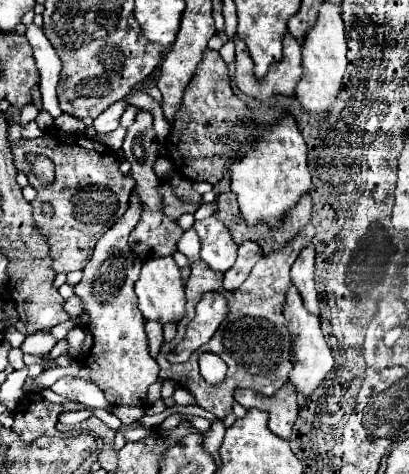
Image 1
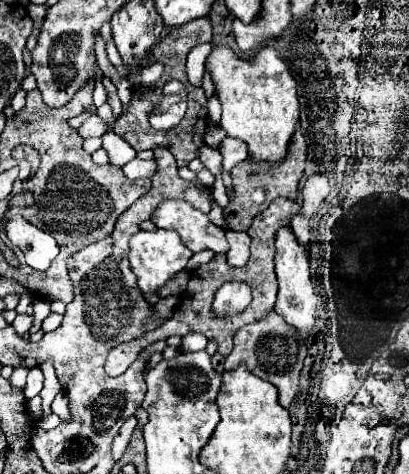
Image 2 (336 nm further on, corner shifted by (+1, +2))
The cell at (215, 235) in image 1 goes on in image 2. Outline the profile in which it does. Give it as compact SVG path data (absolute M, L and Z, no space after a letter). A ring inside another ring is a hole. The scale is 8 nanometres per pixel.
M161 201L151 221L161 229L171 229L179 233L181 241L193 251L213 251L227 253L225 231L209 221L205 213L187 205L185 201Z

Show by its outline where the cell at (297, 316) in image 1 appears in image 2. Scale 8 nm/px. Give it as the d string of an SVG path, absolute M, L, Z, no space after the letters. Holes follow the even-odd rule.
M289 225L279 227L275 247L277 247L275 273L279 279L279 295L277 295L277 303L273 309L277 315L281 315L285 319L287 325L295 327L299 331L299 335L309 337L315 331L315 305L317 305L317 297L315 297L313 283L311 283L311 273L309 273L309 255L295 241L295 235L291 233Z

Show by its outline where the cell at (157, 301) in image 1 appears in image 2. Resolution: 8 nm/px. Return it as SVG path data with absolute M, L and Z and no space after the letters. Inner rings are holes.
M139 231L135 237L131 237L131 251L129 251L129 263L137 277L137 285L143 293L157 293L169 279L173 279L179 271L185 269L189 257L193 255L191 249L187 249L181 241L181 237L175 231Z

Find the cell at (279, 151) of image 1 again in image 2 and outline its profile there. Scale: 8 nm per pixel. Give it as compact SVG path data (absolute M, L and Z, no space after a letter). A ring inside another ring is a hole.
M215 47L207 57L207 69L213 75L215 91L223 105L221 129L227 137L241 139L249 147L249 161L253 165L277 165L287 157L291 137L299 123L297 85L279 53L263 47L253 59L239 59L229 47Z

